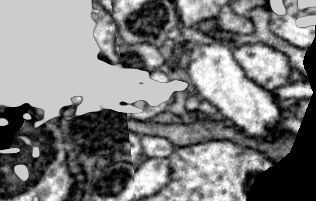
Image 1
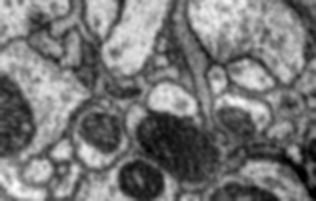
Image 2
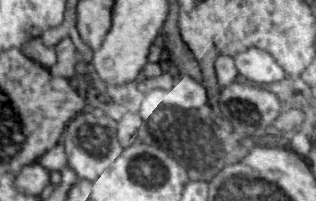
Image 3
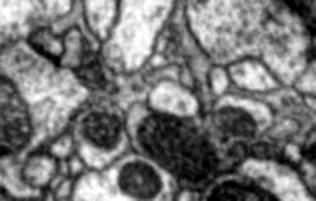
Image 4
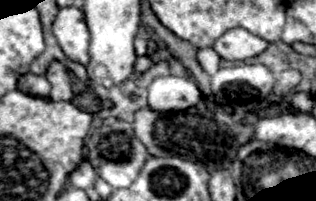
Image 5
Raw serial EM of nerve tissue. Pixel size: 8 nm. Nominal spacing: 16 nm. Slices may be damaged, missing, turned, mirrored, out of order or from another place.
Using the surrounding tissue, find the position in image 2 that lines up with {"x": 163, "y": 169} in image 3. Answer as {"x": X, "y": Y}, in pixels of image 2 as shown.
{"x": 156, "y": 178}

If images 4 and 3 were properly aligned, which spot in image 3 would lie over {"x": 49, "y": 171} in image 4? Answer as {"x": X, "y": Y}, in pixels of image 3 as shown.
{"x": 42, "y": 180}

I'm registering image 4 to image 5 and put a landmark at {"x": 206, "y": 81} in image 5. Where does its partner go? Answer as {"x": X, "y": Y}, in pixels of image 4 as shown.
{"x": 210, "y": 99}

